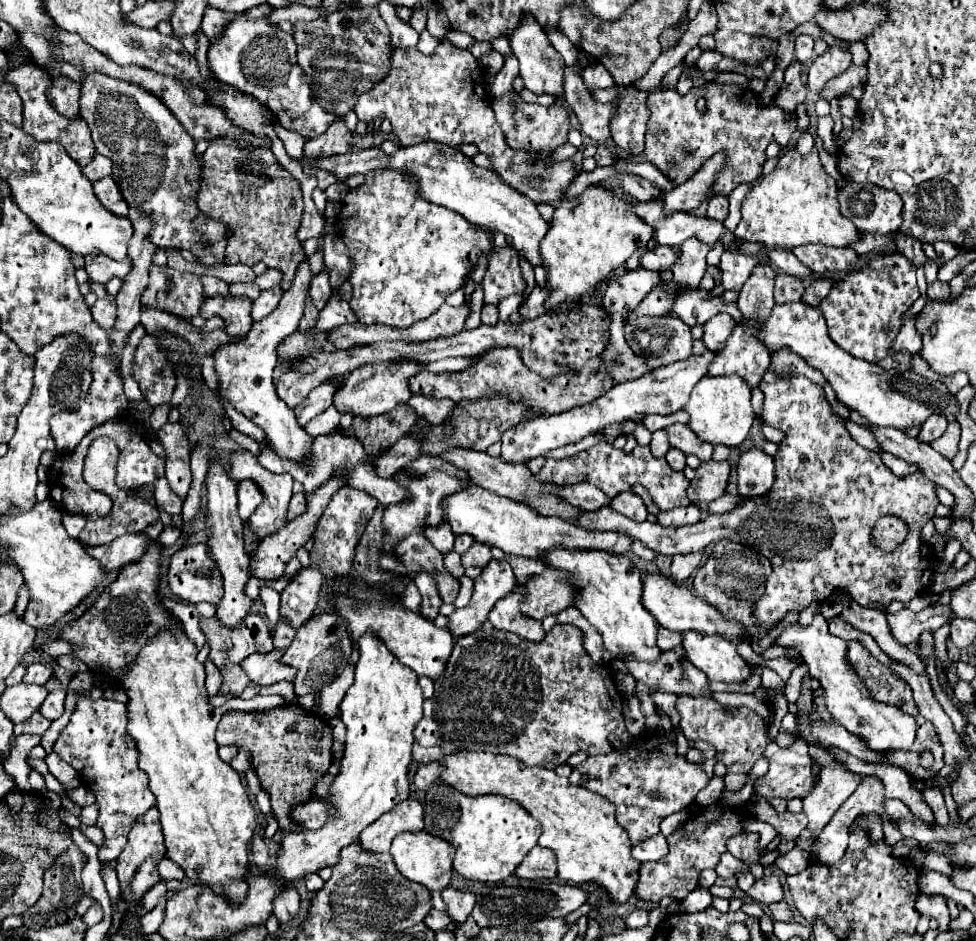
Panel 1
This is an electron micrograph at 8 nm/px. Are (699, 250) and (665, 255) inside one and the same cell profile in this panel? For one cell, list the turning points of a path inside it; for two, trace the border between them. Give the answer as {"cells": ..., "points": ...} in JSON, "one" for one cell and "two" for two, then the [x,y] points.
{"cells":"two","points":[[660,273],[663,270],[666,270],[667,268],[673,266],[673,264],[675,264],[679,255],[678,247]]}

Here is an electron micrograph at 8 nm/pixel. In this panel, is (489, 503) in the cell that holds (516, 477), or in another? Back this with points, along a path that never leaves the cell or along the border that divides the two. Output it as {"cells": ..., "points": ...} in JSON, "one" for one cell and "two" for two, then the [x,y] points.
{"cells":"two","points":[[470,483],[482,486],[485,490],[494,492],[497,496],[510,498],[515,502],[529,506],[529,508],[532,508],[537,513]]}

